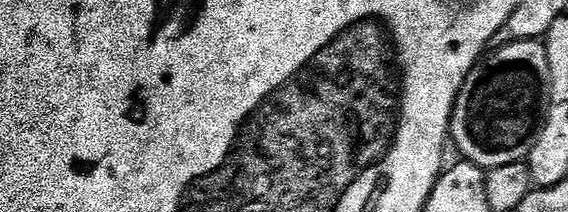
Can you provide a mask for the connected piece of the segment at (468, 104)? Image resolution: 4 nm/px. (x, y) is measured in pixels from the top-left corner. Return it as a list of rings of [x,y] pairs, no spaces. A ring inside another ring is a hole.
[[[543,40],[509,41],[499,47],[501,49],[493,48],[471,69],[452,108],[451,144],[456,144],[463,160],[485,171],[527,159],[540,137],[540,128],[544,125],[544,115],[548,111],[548,93],[552,89],[548,47]]]

